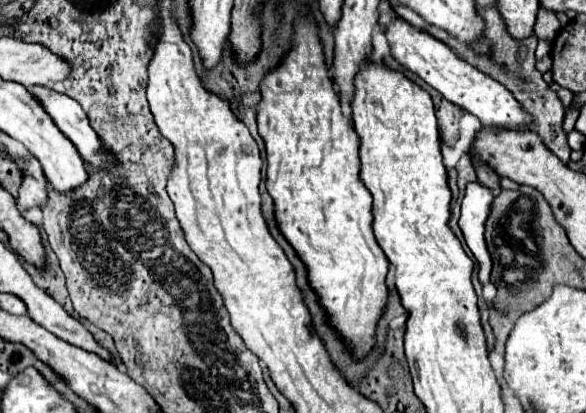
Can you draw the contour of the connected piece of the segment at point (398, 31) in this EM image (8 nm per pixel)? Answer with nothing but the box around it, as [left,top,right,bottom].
[387,17,531,129]

